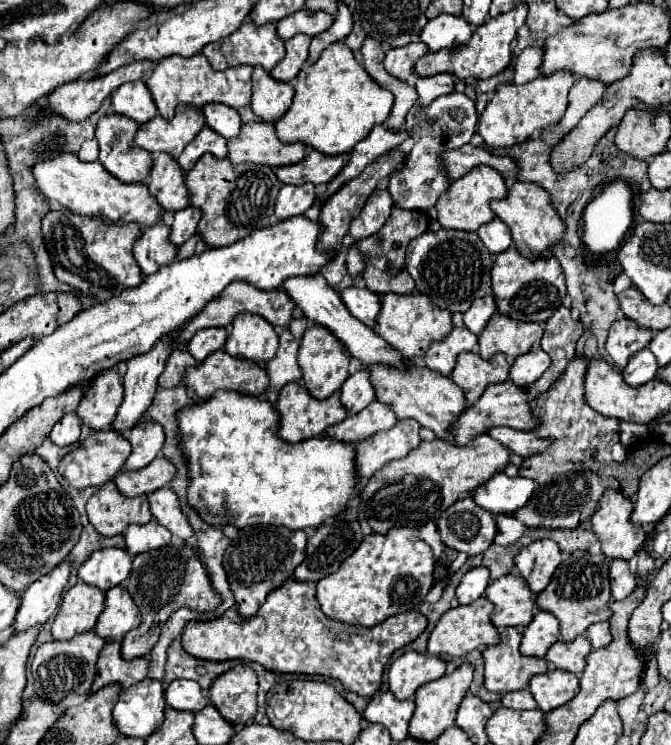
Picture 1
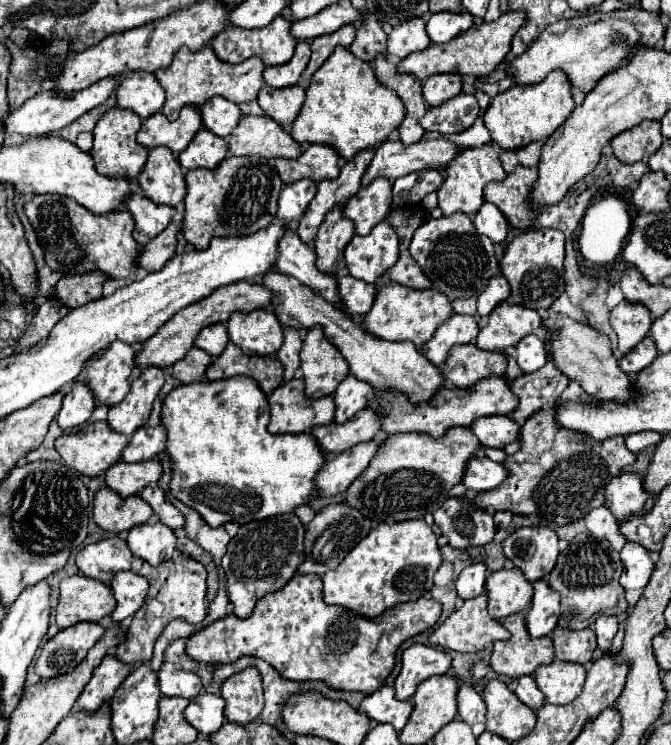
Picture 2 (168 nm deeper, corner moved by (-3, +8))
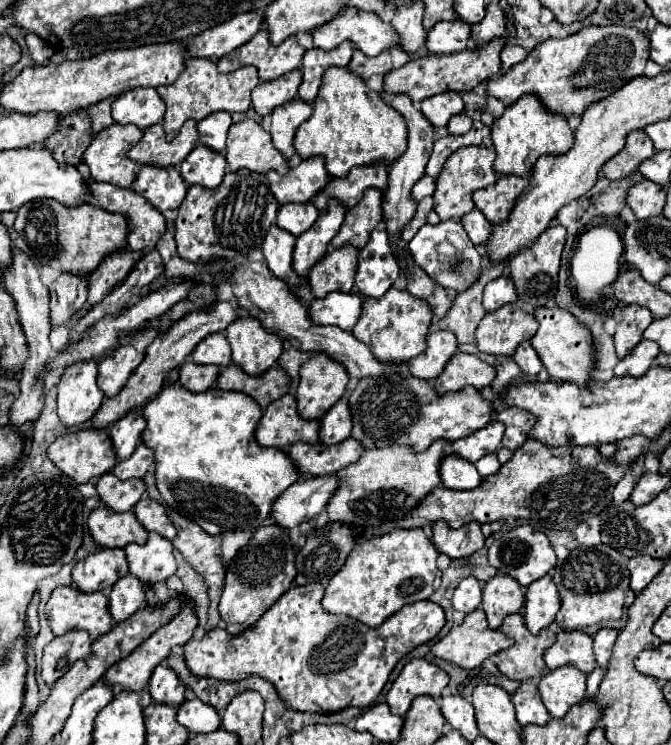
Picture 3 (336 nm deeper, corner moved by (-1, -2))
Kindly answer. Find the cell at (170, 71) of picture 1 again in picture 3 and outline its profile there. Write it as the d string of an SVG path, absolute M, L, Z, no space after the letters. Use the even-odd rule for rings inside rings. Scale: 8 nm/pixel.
M191 57L185 61L185 71L177 77L171 85L159 85L157 93L167 105L167 113L163 119L163 127L167 133L167 139L175 139L177 131L187 119L201 121L207 115L215 111L229 111L229 113L245 113L251 107L251 91L259 83L257 67L241 67L233 73L219 73L217 65L211 59L205 57Z

